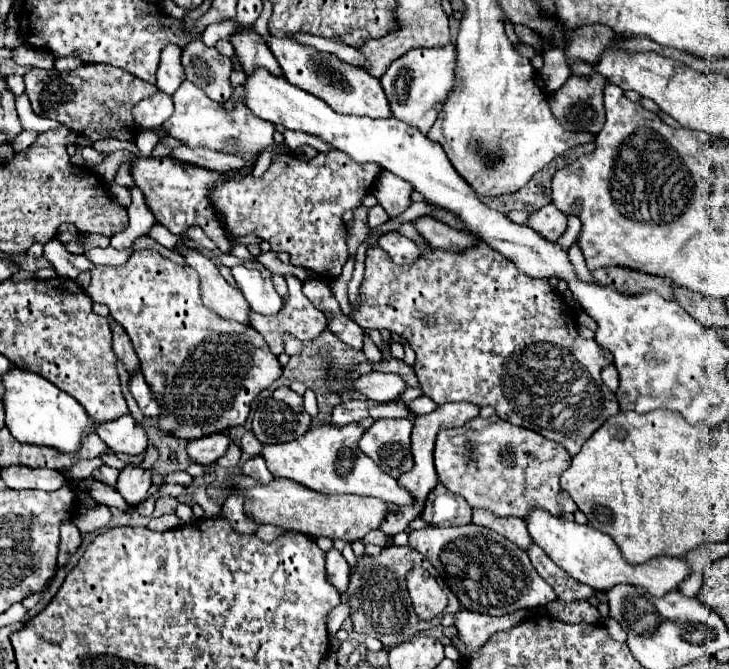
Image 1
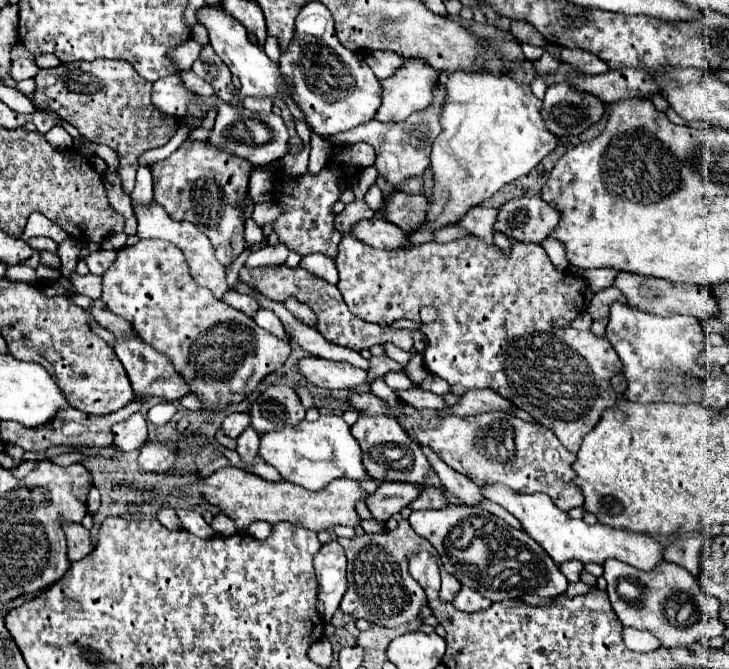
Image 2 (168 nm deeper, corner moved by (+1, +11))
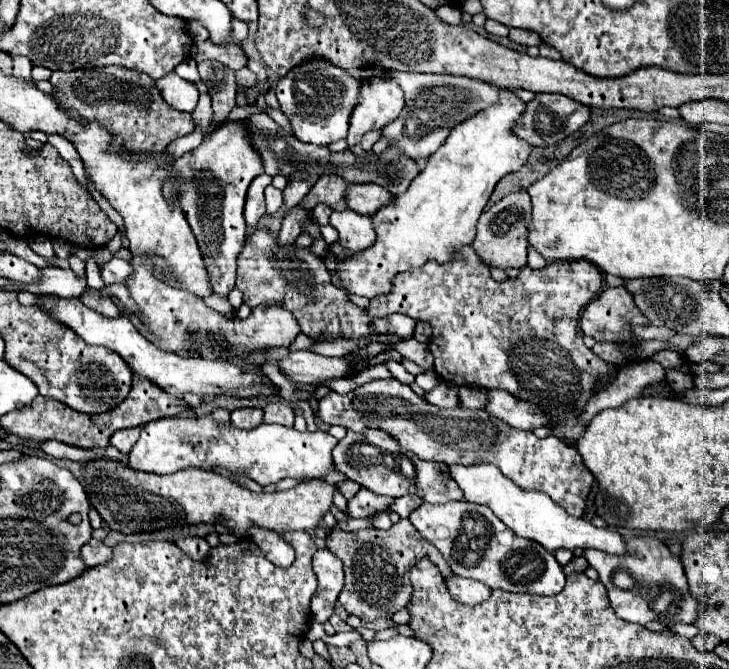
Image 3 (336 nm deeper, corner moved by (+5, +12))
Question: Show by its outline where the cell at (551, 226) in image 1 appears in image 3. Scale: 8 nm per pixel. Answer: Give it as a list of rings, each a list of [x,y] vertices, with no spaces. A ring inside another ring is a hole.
[[[528,192],[508,194],[500,202],[496,202],[492,208],[482,212],[478,226],[476,226],[476,236],[474,236],[472,248],[478,252],[478,256],[488,266],[520,268],[526,264],[526,256],[528,256],[528,224],[530,224],[530,220],[532,220],[532,204],[530,204]]]

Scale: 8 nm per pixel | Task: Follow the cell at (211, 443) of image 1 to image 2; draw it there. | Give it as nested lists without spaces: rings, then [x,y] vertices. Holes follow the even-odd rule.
[[[230,413],[226,419],[224,419],[224,423],[222,423],[222,429],[224,429],[224,433],[228,435],[228,437],[238,437],[248,425],[250,425],[250,415],[248,413]]]

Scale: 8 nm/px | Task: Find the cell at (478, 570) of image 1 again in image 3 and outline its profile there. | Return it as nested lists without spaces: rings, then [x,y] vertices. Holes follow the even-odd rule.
[[[424,502],[408,520],[424,540],[440,550],[456,576],[474,578],[492,590],[500,588],[538,596],[554,596],[564,588],[566,576],[554,554],[548,554],[546,548],[540,548],[540,544],[532,540],[516,536],[486,506],[472,502],[446,502],[434,506]]]

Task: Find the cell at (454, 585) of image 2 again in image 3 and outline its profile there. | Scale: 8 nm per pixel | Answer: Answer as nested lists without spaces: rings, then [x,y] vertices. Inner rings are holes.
[[[404,518],[392,524],[390,530],[376,530],[376,528],[360,530],[360,532],[332,530],[326,546],[344,562],[346,584],[338,596],[338,602],[346,608],[348,614],[358,616],[362,622],[392,618],[398,610],[402,610],[410,602],[412,584],[408,572],[416,564],[416,560],[430,558],[444,578],[452,576],[452,570],[448,568],[446,560],[440,556],[438,548],[428,544]]]

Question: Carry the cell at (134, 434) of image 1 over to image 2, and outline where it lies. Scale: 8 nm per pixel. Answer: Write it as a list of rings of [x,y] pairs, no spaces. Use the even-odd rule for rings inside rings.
[[[134,413],[130,419],[120,421],[112,427],[114,445],[120,451],[134,451],[146,443],[146,419],[142,413]]]

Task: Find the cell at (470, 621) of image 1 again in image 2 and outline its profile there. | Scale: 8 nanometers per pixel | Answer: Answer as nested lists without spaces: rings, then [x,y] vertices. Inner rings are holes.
[[[462,587],[452,603],[460,611],[482,611],[482,609],[488,609],[492,605],[492,601],[488,601],[478,591],[468,589],[468,587]]]

